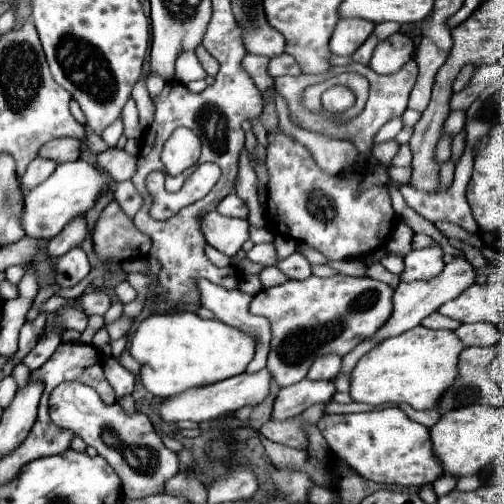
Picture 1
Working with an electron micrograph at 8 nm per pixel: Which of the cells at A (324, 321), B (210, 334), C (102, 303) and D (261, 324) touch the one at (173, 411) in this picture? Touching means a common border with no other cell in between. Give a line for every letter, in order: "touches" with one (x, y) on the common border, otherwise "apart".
A: touches (269, 372)
B: touches (208, 383)
C: apart
D: touches (254, 372)

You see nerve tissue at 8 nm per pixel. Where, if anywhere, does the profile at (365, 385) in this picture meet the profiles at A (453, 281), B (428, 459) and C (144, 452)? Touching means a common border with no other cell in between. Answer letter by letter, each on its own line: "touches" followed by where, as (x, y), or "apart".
A: touches (401, 333)
B: touches (386, 405)
C: apart

